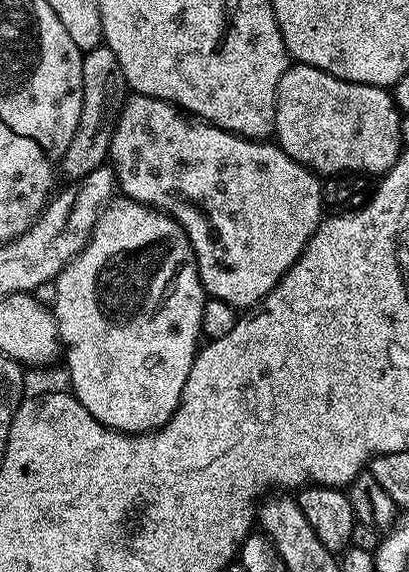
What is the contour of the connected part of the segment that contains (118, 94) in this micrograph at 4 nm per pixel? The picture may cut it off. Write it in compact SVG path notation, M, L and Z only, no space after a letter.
M104 43L96 49L86 50L83 55L81 119L77 123L73 143L69 143L63 156L62 176L64 173L67 179L78 179L89 175L89 171L97 171L97 167L105 164L111 151L115 124L119 122L119 112L123 110L123 102L128 96L127 80L121 71L121 63L117 63L117 55L113 55L110 47Z

